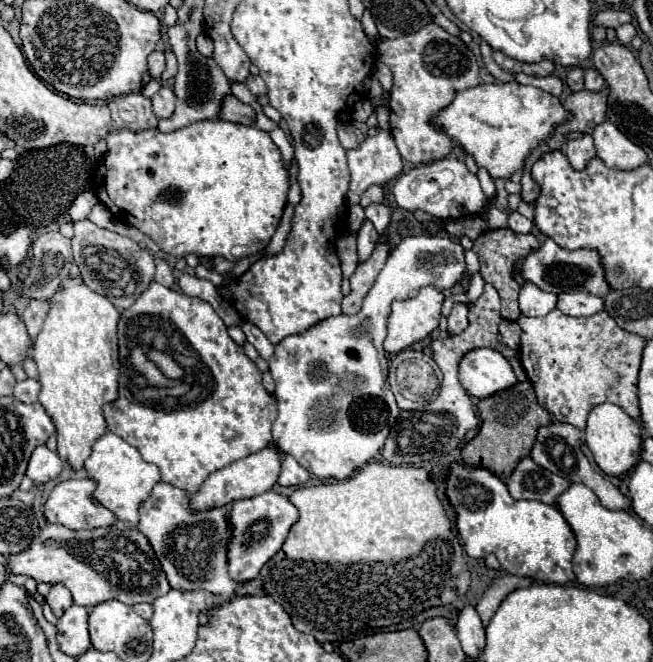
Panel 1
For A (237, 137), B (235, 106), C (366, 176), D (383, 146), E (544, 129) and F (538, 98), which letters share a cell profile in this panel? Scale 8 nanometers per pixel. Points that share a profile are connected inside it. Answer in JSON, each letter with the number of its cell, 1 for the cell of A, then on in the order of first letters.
{"A":1,"B":2,"C":3,"D":3,"E":4,"F":4}

